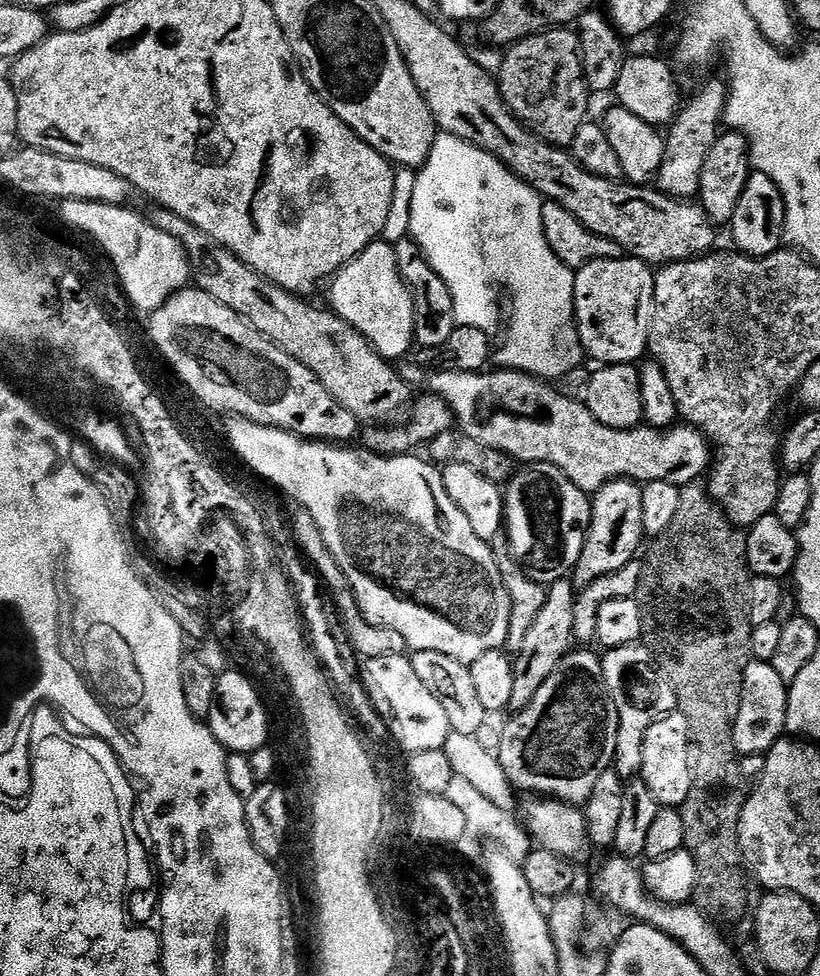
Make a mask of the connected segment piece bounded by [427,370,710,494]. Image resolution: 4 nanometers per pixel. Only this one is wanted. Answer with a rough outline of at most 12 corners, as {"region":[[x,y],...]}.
{"region":[[436,372],[459,431],[594,494],[709,471],[691,426],[614,430],[527,372]]}

